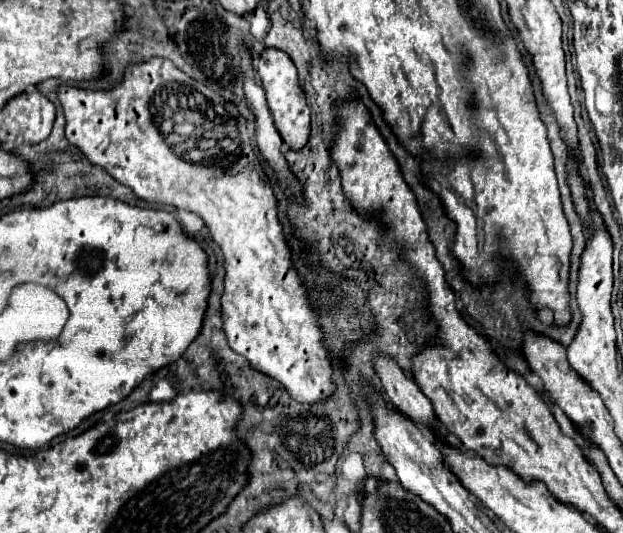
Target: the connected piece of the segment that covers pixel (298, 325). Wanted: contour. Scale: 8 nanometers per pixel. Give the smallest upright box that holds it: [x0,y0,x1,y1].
[58,58,336,406]

